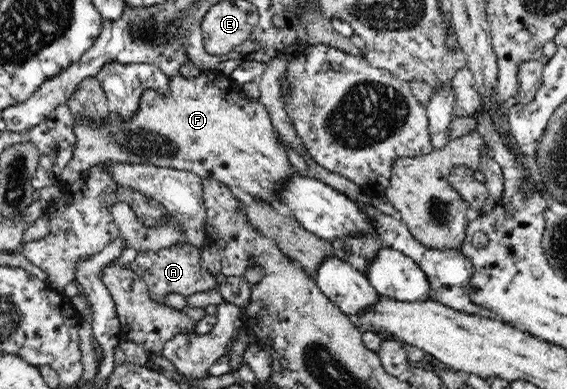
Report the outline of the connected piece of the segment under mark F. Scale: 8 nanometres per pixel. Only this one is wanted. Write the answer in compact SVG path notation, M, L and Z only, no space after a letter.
M216 70L194 76L192 80L176 73L169 78L169 84L170 96L163 96L152 88L144 90L139 100L140 106L130 120L120 120L114 114L100 124L87 118L75 118L75 149L62 171L62 181L81 178L84 171L102 162L152 164L192 172L203 180L214 179L228 187L236 186L254 199L280 208L278 186L288 182L288 178L300 174L290 164L283 144L277 138L278 133L274 129L270 114L260 100L244 98L235 84Z

